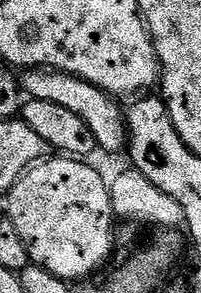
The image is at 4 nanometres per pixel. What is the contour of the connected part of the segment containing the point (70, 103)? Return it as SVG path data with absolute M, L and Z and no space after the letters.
M23 70L21 74L21 90L28 99L49 104L61 104L61 108L69 108L73 116L81 116L85 124L93 132L93 140L100 151L107 154L119 154L128 149L129 135L124 107L118 106L116 99L106 94L101 88L89 84L72 74L60 70Z

